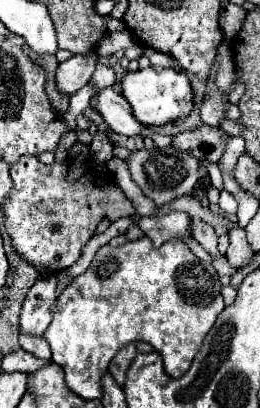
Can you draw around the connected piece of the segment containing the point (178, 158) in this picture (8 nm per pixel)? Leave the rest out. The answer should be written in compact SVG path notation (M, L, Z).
M173 146L167 148L153 148L153 150L139 150L131 156L131 160L127 162L129 170L133 174L133 180L137 182L137 186L143 190L143 194L147 198L151 198L155 202L157 208L161 208L163 204L169 204L171 200L183 196L183 194L191 194L193 186L199 180L199 160L175 150Z

